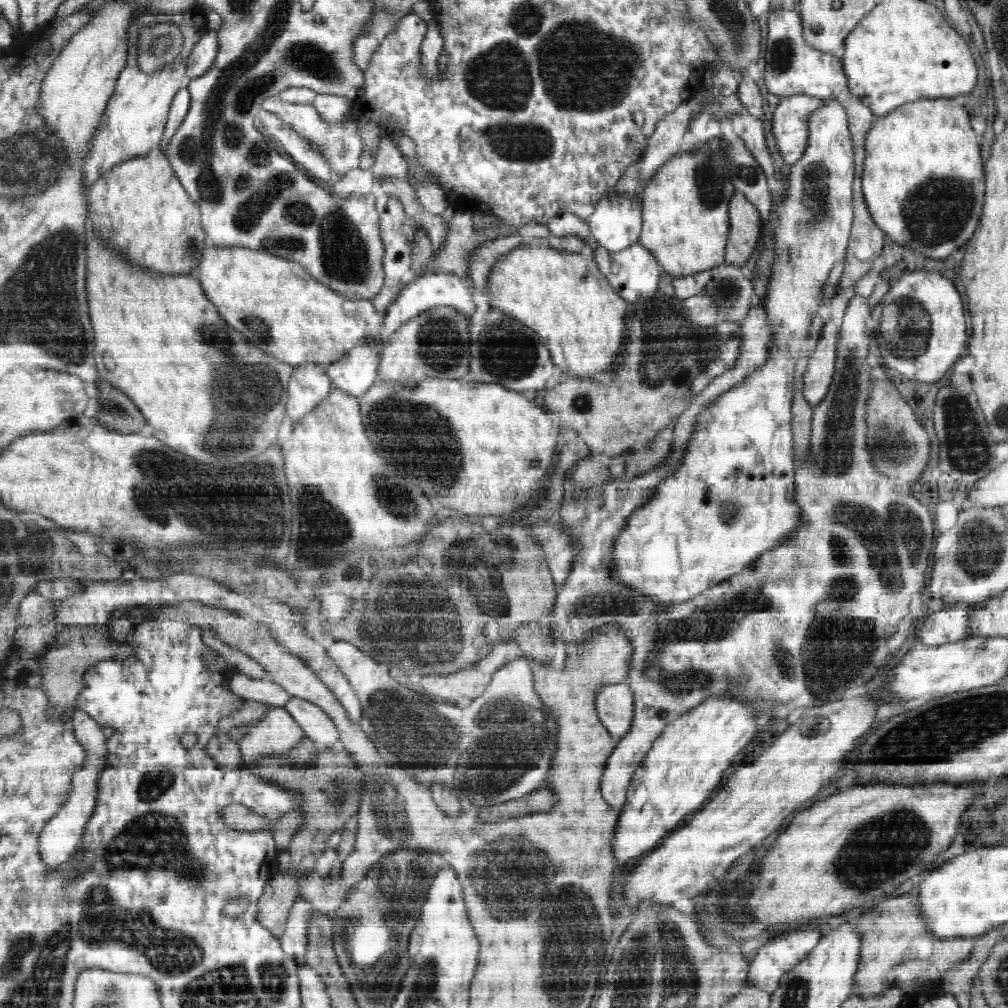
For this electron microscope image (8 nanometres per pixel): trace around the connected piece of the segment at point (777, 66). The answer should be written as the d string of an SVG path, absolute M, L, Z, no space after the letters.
M781 4L779 8L774 7L768 18L768 37L766 40L765 58L765 74L764 82L766 82L766 90L770 94L776 96L787 97L796 96L798 94L807 94L816 98L824 98L828 100L836 95L839 95L847 88L847 78L844 74L843 64L841 59L835 53L822 52L812 45L804 41L804 27L801 23L799 11L794 7L794 4L784 6Z

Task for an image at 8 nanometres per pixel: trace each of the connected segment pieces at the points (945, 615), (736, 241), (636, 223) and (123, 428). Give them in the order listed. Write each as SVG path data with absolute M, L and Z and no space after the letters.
M958 602L940 611L922 614L916 620L916 640L926 646L940 646L969 638L969 620L974 603Z
M739 190L730 199L728 216L730 228L725 262L742 267L759 244L764 222L759 210Z
M612 186L589 216L589 230L599 246L610 252L628 248L639 239L643 213L641 198L619 194Z
M98 380L96 399L100 402L100 412L96 414L98 424L108 431L123 434L139 434L147 423L144 415L134 402L106 380Z

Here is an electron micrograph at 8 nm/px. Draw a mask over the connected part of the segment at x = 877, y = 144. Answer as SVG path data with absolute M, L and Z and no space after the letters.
M950 98L912 101L876 119L866 133L861 182L872 220L894 242L916 250L926 248L928 258L945 258L954 250L964 249L980 222L984 206L985 183L978 182L983 172L978 140L970 128L968 110Z

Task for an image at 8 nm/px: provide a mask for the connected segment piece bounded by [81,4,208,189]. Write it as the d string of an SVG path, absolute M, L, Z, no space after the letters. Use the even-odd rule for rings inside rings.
M200 4L178 14L144 13L139 17L136 16L130 20L130 26L126 30L126 36L132 49L127 50L126 64L117 76L112 96L108 99L98 130L95 137L90 140L84 159L84 167L81 171L83 172L83 183L88 189L100 176L110 172L118 164L136 158L136 156L146 156L148 152L152 152L152 149L159 148L174 95L180 89L187 88L191 79L186 72L189 54L200 37L208 31L203 7ZM156 23L176 25L182 33L183 44L180 54L174 58L172 64L168 64L166 68L160 68L158 72L146 74L138 68L133 48L137 43L138 33Z

